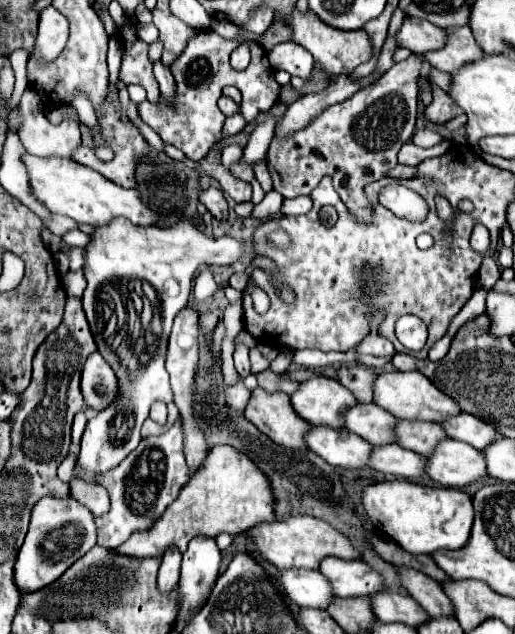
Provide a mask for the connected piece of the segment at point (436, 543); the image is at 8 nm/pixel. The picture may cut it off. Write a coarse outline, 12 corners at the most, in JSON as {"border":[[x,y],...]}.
{"border":[[367,484],[373,526],[411,554],[465,546],[471,496]]}

